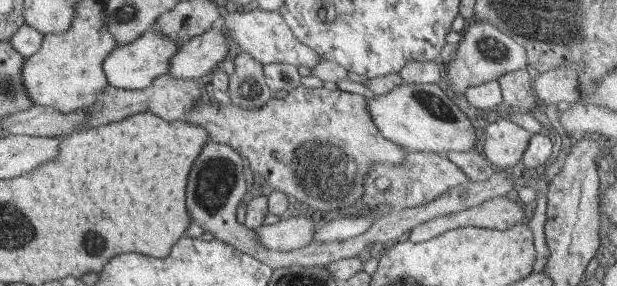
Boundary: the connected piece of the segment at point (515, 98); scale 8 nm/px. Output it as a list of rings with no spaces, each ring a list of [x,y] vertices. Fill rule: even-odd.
[[[529,68],[516,70],[505,73],[499,79],[504,102],[509,104],[514,110],[529,111],[541,103],[534,96],[533,91],[534,74],[529,71]]]

